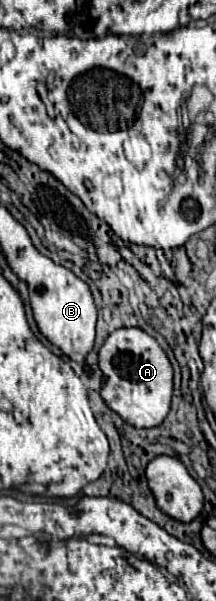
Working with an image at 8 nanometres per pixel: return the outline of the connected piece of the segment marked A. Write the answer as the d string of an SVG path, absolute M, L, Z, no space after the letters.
M140 328L114 330L98 352L98 366L104 376L100 396L124 422L136 428L152 428L166 418L172 398L172 366L152 336Z

